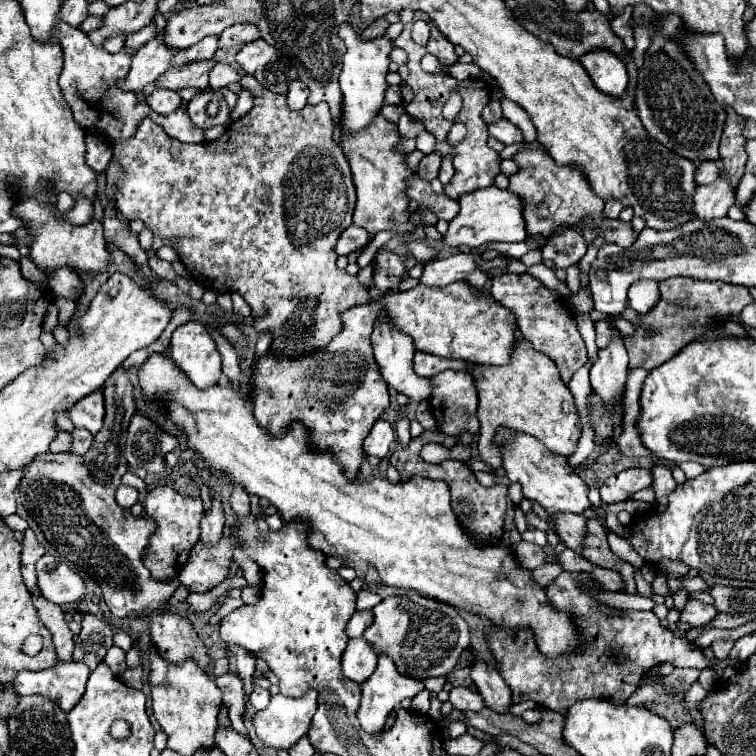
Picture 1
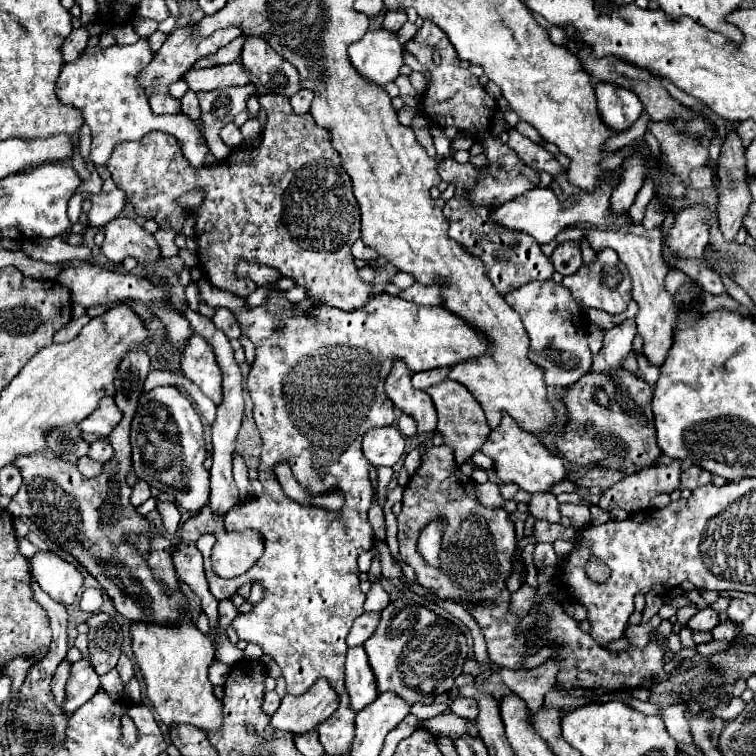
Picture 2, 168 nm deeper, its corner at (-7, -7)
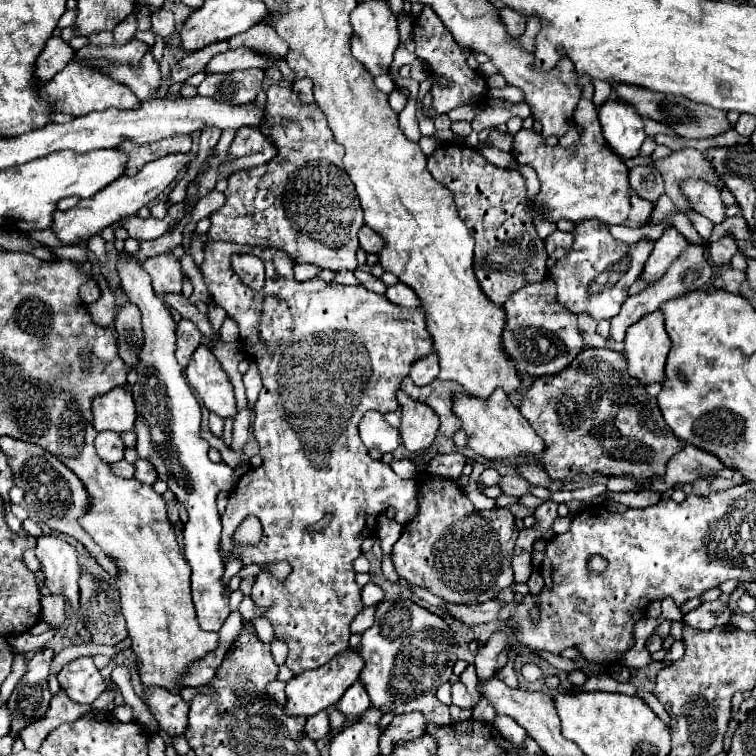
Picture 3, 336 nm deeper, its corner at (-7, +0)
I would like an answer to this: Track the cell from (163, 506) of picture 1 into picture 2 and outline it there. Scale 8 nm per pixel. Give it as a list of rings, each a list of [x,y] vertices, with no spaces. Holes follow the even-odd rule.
[[[208,505],[194,517],[190,517],[186,521],[186,527],[182,525],[180,529],[180,535],[182,535],[182,541],[188,543],[188,541],[198,541],[200,535],[204,533],[212,533],[212,535],[218,535],[218,531],[222,533],[224,531],[224,515],[216,515]]]

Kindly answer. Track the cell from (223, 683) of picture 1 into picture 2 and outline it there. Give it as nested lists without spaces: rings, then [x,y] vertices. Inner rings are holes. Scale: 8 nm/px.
[[[180,543],[180,547],[176,547],[176,555],[172,557],[172,561],[174,561],[174,569],[178,573],[178,579],[182,583],[186,583],[200,597],[202,611],[208,615],[212,625],[216,625],[218,601],[208,591],[208,583],[206,583],[204,569],[202,569],[202,555],[196,549],[196,543],[192,543],[192,545]]]

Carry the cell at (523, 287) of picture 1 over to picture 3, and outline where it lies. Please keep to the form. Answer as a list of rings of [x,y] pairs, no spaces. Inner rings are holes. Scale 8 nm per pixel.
[[[544,278],[530,286],[520,288],[504,304],[506,310],[506,328],[504,328],[504,350],[514,358],[518,370],[530,376],[558,374],[572,364],[572,358],[584,350],[584,340],[578,330],[576,314],[564,310],[556,302],[556,282]]]

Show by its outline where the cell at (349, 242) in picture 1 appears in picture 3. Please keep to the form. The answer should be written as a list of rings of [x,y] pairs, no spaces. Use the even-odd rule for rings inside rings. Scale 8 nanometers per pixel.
[[[362,226],[362,228],[360,228],[358,240],[360,240],[360,248],[362,248],[364,252],[368,252],[368,254],[372,254],[372,252],[376,254],[376,252],[384,246],[382,238],[380,238],[376,232],[372,232],[368,226]]]

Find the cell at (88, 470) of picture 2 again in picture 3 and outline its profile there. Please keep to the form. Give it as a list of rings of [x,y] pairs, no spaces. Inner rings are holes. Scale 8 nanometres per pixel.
[[[120,460],[116,464],[110,464],[110,468],[112,468],[112,472],[116,476],[122,476],[122,478],[132,478],[134,476],[134,464],[130,464],[126,460]]]

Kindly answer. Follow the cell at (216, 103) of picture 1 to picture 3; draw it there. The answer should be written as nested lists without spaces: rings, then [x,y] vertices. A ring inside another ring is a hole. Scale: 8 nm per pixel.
[[[244,70],[232,74],[210,74],[198,86],[200,96],[216,98],[218,102],[236,102],[236,106],[244,106],[244,102],[254,102],[258,90],[262,88],[264,70]]]

